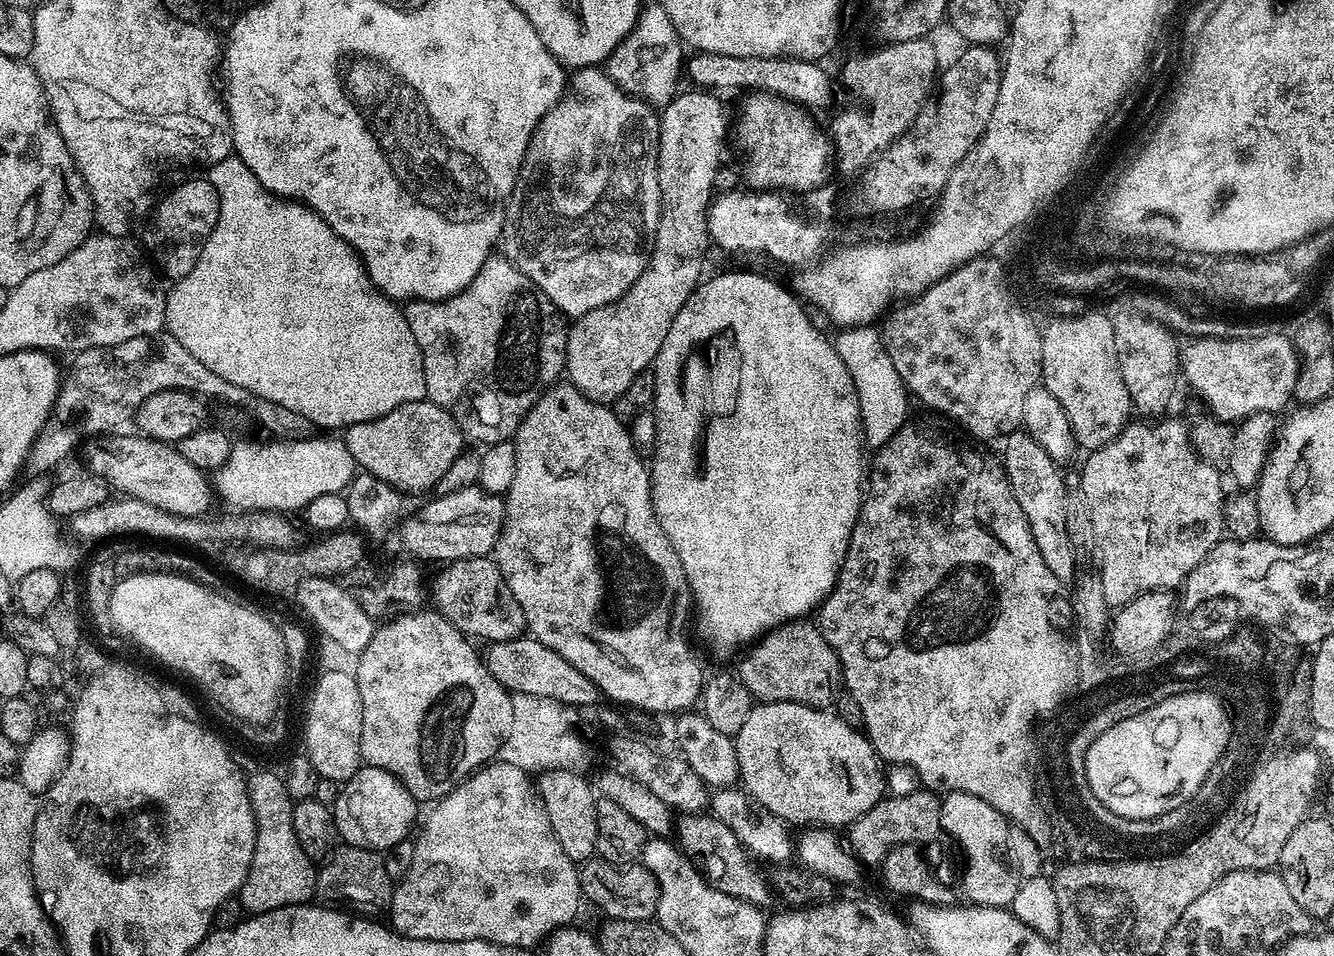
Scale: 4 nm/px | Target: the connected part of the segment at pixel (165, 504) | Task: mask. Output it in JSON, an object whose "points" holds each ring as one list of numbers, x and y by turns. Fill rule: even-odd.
{"points":[[143,434,136,436,117,435,109,448,100,448,92,456,91,469,95,475,100,476,117,493,125,496,133,496,142,502,150,502,150,506,158,506,158,510,166,510,170,514,179,516,201,516,205,515,208,508,208,480,209,477,198,466,190,466,186,458,182,458,179,447,163,440,153,440,152,437]]}

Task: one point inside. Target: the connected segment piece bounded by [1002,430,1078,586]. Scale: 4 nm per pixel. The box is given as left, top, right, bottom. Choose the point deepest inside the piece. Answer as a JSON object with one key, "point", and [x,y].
{"point":[1034,475]}

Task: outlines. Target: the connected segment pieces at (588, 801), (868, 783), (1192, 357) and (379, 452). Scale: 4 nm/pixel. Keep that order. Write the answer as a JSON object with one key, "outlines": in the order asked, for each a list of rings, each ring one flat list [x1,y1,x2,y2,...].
{"outlines":[[[546,769,535,777,536,792,540,796,542,806,546,810,546,818,550,818,550,826,554,830,554,838,562,845,562,850,570,859,583,862,596,856,598,842,598,810,596,801,598,792,584,781,585,777,578,772,560,769]],[[760,702,752,707,750,714,746,714,746,722,742,722,742,730,736,732,734,741,743,791,789,826,804,824,800,826,840,830,853,824,886,795,885,769,872,743,861,729,846,726,835,711,794,702]],[[1269,334,1266,336,1243,336,1238,340,1225,338,1196,338,1193,344,1184,344,1180,353,1180,370,1183,383,1188,383,1200,395,1200,400,1205,404,1207,411,1217,420,1225,422,1239,422,1250,414,1259,412,1279,413,1279,408,1284,408,1293,399,1292,391,1294,382,1298,378,1300,361,1296,356,1293,341,1284,336]],[[427,398,403,403,380,419,351,424,342,439,361,471,390,482,407,495,435,489,466,446,465,434,453,415]]]}

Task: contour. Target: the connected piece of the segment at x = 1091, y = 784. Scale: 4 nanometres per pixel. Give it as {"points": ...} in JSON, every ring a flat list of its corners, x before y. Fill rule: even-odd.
{"points":[[1188,691,1174,697,1168,697,1164,701,1158,702,1157,705,1151,706,1144,713,1136,714,1132,718,1126,718,1125,721,1111,726,1093,742,1085,755,1087,788,1094,792,1116,818,1153,819,1155,816,1164,815,1168,811,1182,806,1184,796,1188,796,1188,792,1192,792,1192,788,1196,788,1196,784,1200,784,1200,776,1204,776,1204,772,1208,772,1208,764,1212,764,1212,760,1216,760,1216,752,1220,752,1220,748,1224,748,1224,732,1228,732,1228,724,1224,724,1224,712,1220,708,1216,708,1216,701,1208,700,1208,696,1195,696,1192,691]]}

